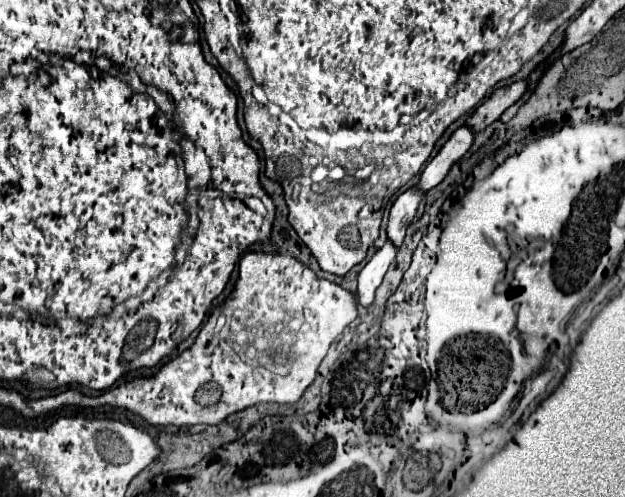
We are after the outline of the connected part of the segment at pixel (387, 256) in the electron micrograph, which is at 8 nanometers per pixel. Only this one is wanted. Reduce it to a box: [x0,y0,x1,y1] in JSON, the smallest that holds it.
[356,242,398,308]

